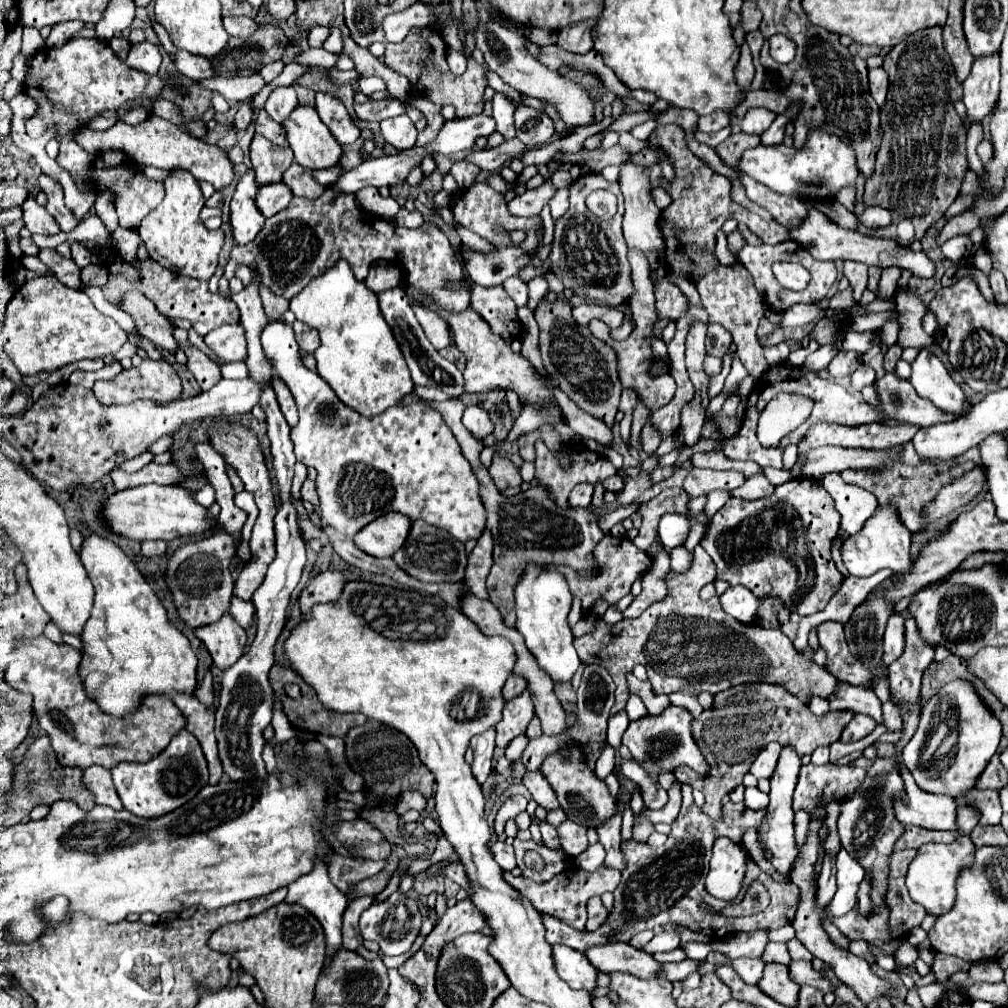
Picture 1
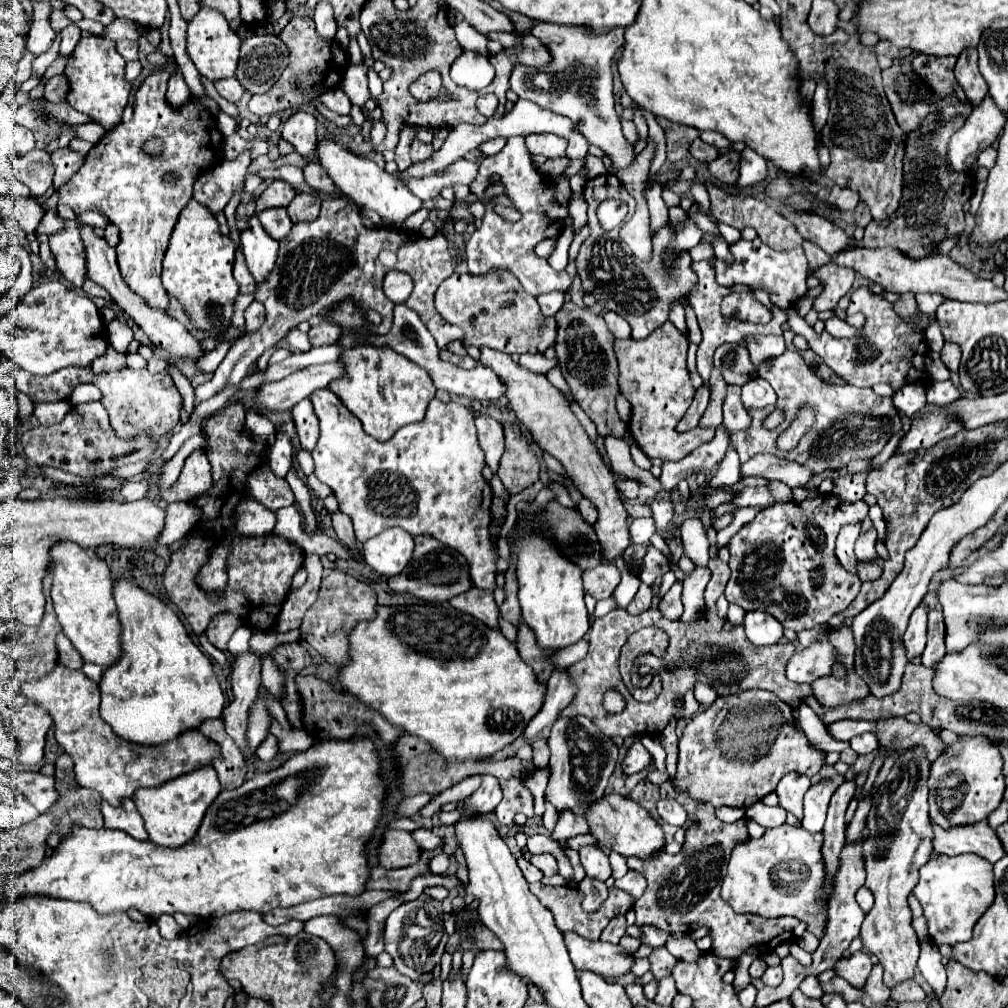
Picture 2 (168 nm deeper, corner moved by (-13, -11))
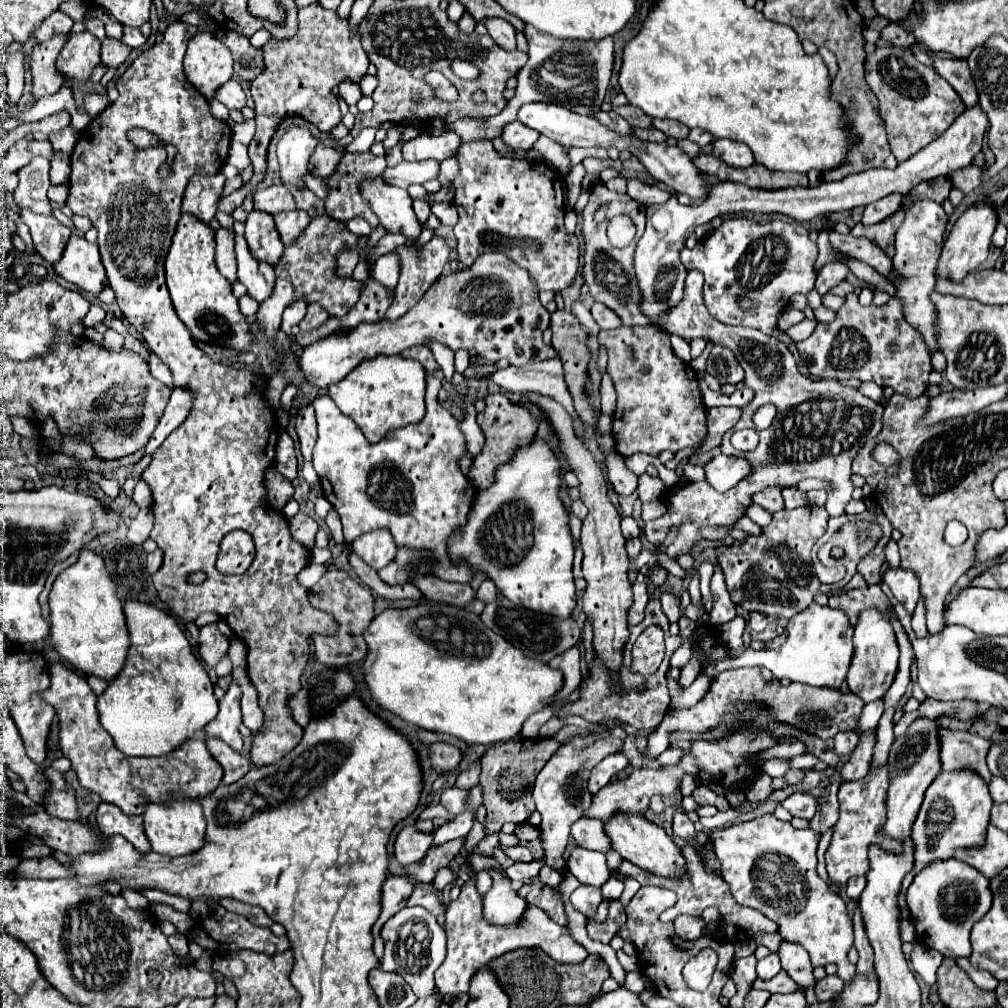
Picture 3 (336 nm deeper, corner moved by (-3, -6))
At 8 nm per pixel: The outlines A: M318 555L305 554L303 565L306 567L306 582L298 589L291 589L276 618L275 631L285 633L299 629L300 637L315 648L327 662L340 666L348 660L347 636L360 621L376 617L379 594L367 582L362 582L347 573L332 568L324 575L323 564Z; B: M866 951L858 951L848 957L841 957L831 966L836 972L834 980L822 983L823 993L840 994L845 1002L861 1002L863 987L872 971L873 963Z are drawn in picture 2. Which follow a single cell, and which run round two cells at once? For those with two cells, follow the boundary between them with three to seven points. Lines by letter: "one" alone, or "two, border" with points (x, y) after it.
A: two, border (324, 575), (320, 581), (316, 598), (303, 615), (299, 628)
B: two, border (836, 976), (839, 975), (855, 987), (862, 989)

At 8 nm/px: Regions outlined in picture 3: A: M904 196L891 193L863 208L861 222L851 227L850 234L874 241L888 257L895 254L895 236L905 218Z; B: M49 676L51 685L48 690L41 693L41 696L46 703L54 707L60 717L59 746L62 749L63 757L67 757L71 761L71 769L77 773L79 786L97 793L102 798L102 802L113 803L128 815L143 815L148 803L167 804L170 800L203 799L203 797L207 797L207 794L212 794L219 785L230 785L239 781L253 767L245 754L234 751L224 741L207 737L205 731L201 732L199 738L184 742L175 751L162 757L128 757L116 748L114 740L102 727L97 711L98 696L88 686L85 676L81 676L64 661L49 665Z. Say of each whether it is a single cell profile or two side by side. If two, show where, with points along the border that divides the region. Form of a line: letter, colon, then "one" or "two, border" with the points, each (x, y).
A: two, border (902, 208), (875, 224), (866, 225), (860, 222)
B: two, border (199, 737), (205, 743), (211, 756), (221, 766), (223, 771), (221, 783)

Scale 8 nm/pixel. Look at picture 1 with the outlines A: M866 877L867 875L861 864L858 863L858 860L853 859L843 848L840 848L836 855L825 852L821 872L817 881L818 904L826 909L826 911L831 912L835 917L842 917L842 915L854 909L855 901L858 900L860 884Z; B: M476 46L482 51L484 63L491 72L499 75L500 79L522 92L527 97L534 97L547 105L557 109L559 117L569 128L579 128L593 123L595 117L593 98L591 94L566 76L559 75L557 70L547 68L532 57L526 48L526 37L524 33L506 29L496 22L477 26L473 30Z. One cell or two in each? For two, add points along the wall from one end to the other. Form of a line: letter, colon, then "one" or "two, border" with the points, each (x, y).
A: two, border (835, 855), (836, 890), (826, 909)
B: one

